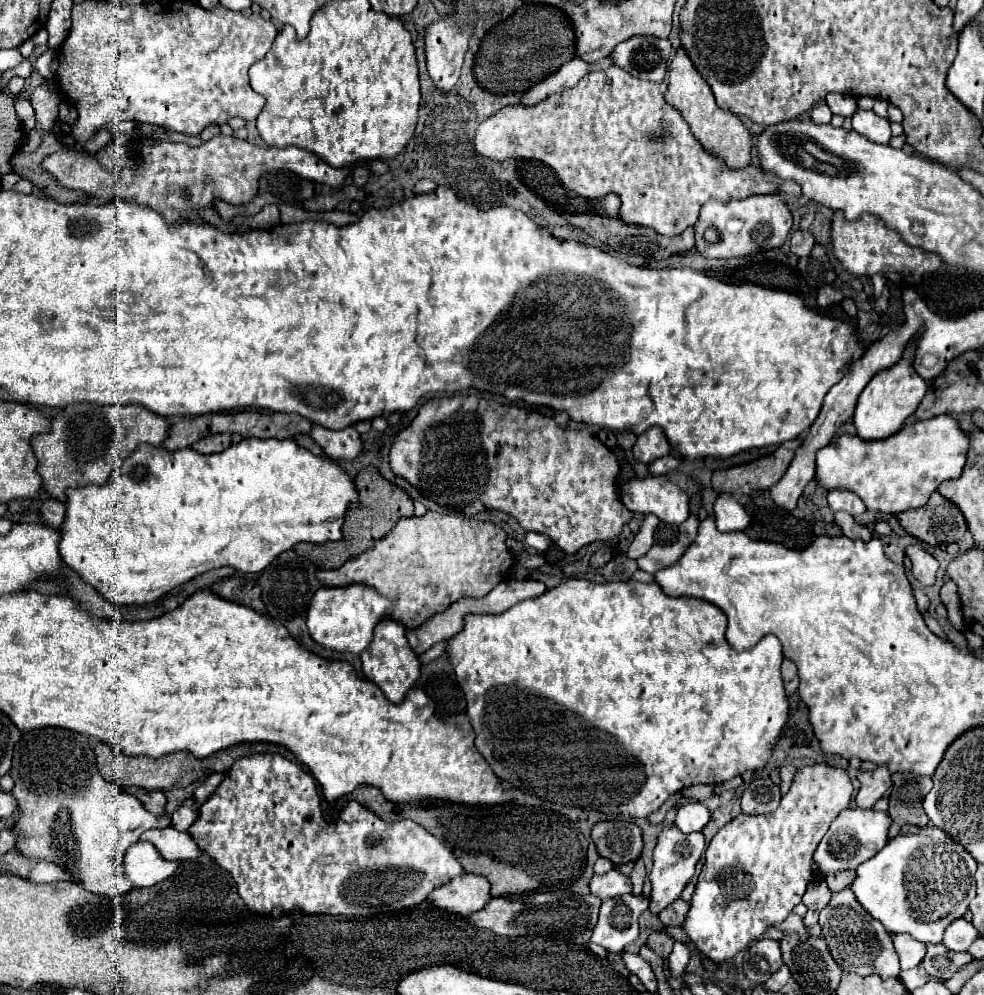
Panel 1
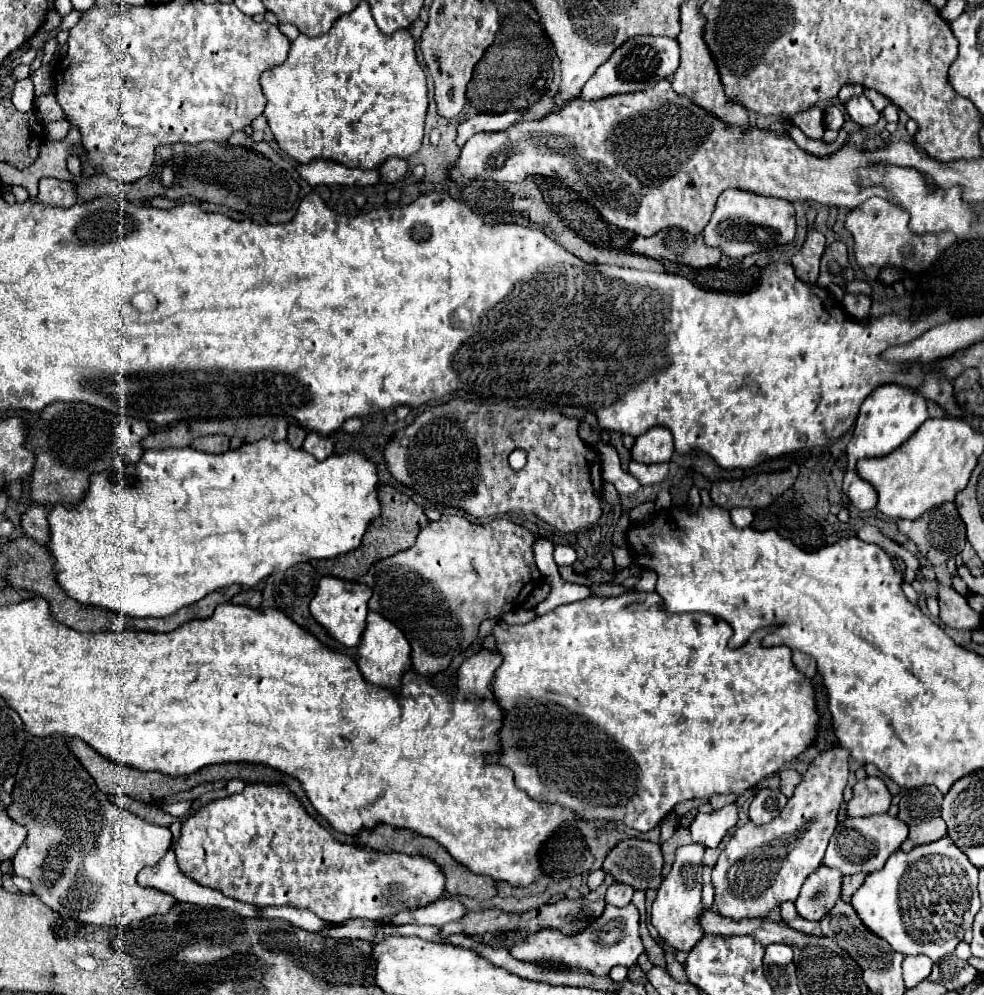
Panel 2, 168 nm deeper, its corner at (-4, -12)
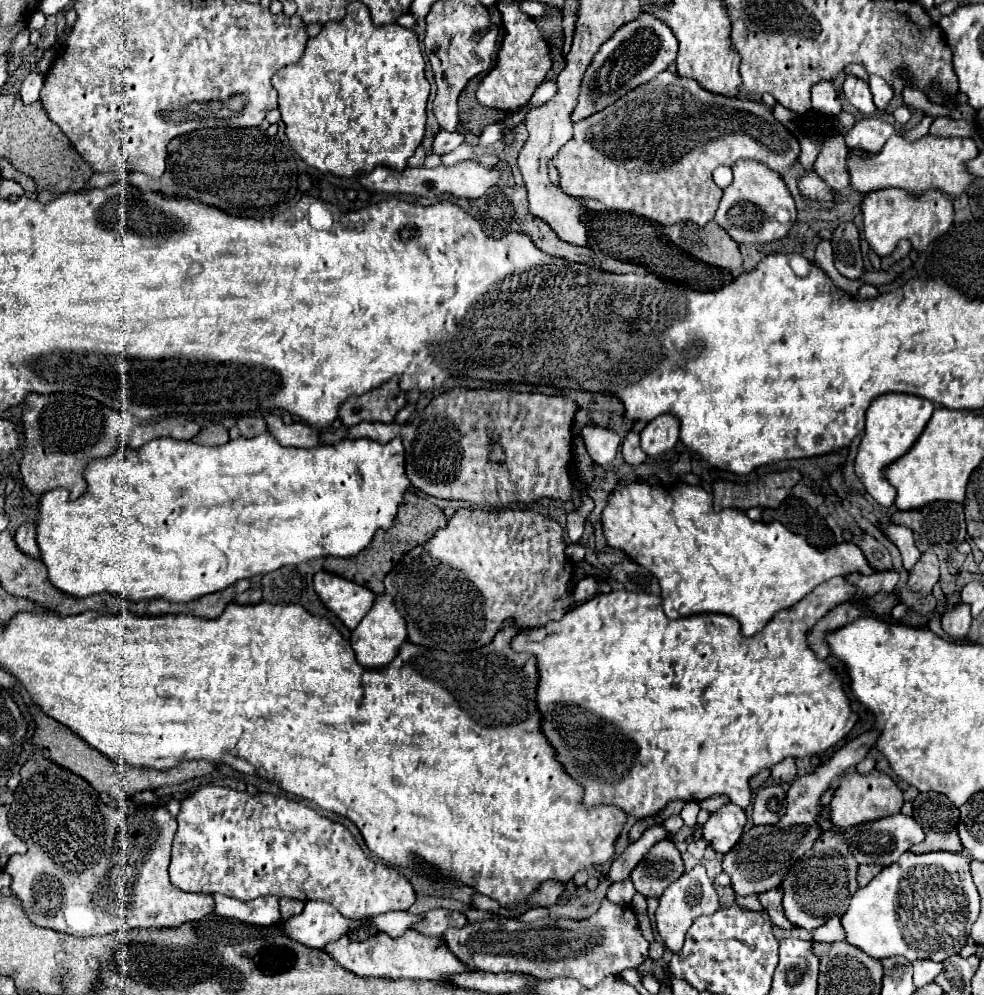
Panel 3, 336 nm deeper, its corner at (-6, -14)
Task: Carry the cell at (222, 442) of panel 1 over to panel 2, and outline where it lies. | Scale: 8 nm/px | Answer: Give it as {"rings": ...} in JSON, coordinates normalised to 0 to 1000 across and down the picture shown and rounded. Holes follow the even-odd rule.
{"rings":[[[220,436],[220,438],[207,438],[195,444],[195,450],[203,452],[203,454],[211,454],[211,456],[228,456],[232,454],[232,446],[234,440],[228,436]]]}

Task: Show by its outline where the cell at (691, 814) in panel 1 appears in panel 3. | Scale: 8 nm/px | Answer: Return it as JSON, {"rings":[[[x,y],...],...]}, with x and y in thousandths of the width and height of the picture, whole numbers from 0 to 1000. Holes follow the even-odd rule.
{"rings":[[[736,808],[730,816],[722,818],[722,824],[713,830],[713,838],[715,844],[722,846],[722,850],[732,856],[738,858],[754,840],[758,828],[758,818],[752,810],[748,808]]]}

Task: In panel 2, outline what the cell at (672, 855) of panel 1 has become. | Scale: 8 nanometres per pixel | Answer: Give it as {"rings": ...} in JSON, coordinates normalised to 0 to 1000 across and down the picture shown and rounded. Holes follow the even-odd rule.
{"rings":[[[699,848],[687,852],[685,868],[679,880],[673,884],[669,892],[669,901],[663,909],[663,931],[669,935],[671,943],[685,951],[687,955],[701,955],[705,947],[713,943],[713,935],[709,935],[709,919],[713,917],[713,862],[715,852],[711,848]]]}

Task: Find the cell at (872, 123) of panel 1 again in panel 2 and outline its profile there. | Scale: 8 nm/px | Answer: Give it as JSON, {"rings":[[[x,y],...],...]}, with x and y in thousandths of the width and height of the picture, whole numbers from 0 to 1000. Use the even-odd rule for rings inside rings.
{"rings":[[[880,96],[866,98],[858,107],[860,107],[860,113],[864,115],[864,119],[876,129],[888,129],[890,123],[894,121],[894,113],[884,105],[884,101]]]}

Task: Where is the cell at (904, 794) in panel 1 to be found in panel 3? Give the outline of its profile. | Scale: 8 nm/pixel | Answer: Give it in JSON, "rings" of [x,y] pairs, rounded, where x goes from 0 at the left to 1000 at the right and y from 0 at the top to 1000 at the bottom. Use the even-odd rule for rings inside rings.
{"rings":[[[933,798],[929,808],[929,824],[939,832],[941,844],[927,850],[929,858],[939,856],[978,856],[974,842],[974,812],[957,798]]]}

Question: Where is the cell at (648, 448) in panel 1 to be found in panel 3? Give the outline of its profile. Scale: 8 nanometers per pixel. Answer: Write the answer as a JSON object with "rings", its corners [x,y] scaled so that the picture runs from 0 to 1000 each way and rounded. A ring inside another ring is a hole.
{"rings":[[[681,416],[669,418],[667,422],[661,422],[657,430],[650,434],[652,452],[661,458],[673,456],[685,450],[685,446],[689,444],[689,436],[691,436],[691,424],[687,418]]]}

